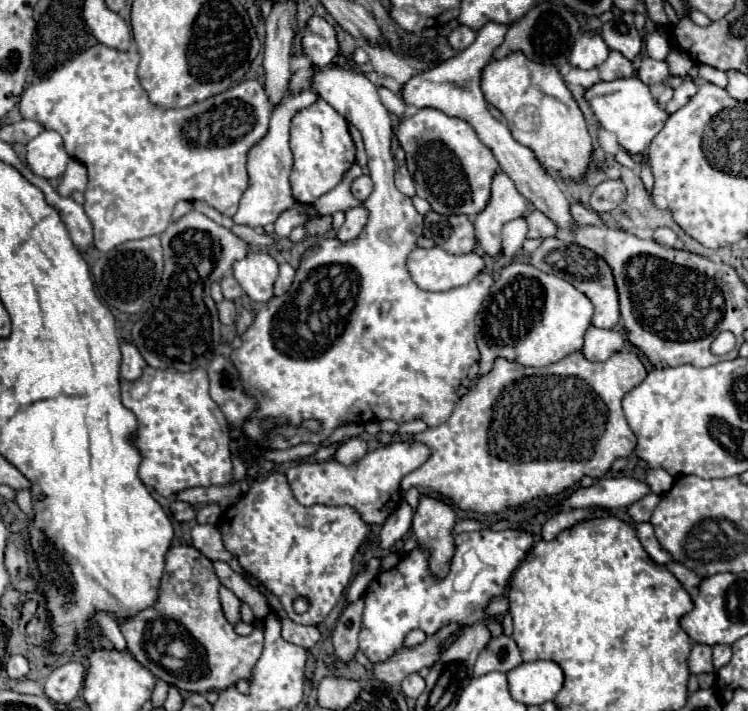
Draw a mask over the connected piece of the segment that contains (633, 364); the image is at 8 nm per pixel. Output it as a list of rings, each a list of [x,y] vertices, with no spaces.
[[[574,352],[572,356],[564,356],[564,360],[558,360],[556,364],[548,364],[548,366],[542,366],[542,368],[528,368],[528,366],[522,366],[522,364],[516,364],[516,362],[510,362],[510,360],[504,360],[504,358],[496,358],[494,360],[494,368],[486,376],[482,376],[468,394],[464,394],[458,400],[452,416],[444,424],[440,424],[436,428],[426,428],[424,432],[412,436],[414,442],[426,444],[430,448],[431,455],[420,468],[416,468],[408,476],[404,476],[404,480],[402,480],[402,494],[408,488],[412,488],[412,486],[416,486],[416,488],[422,486],[422,488],[430,488],[432,492],[438,492],[438,494],[450,498],[464,512],[476,512],[476,514],[492,516],[492,514],[500,514],[500,512],[504,512],[508,508],[510,510],[520,510],[520,508],[528,506],[532,500],[538,500],[538,498],[544,498],[544,496],[562,494],[564,490],[568,490],[574,484],[578,484],[582,476],[602,478],[610,470],[610,466],[612,466],[612,462],[616,458],[630,456],[634,452],[634,448],[636,448],[636,436],[630,430],[630,426],[628,426],[628,422],[626,422],[626,418],[622,414],[622,398],[632,388],[642,384],[646,374],[648,372],[646,372],[642,360],[634,352],[616,352],[606,362],[590,362],[580,352]]]

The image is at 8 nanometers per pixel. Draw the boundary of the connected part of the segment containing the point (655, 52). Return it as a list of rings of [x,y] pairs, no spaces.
[[[652,32],[646,40],[646,54],[654,60],[664,60],[670,52],[670,42],[660,32]]]

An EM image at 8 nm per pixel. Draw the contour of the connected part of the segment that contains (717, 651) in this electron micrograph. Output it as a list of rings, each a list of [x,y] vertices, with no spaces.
[[[714,646],[714,656],[712,656],[712,662],[714,662],[714,668],[718,670],[718,668],[722,668],[724,664],[728,664],[728,660],[730,660],[730,656],[732,656],[732,650],[730,650],[730,646]]]

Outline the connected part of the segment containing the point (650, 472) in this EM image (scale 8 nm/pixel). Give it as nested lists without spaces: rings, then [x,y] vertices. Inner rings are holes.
[[[646,468],[644,480],[648,482],[650,492],[660,494],[660,496],[662,496],[664,492],[668,492],[668,490],[672,488],[672,484],[674,484],[674,478],[672,478],[664,468]]]

